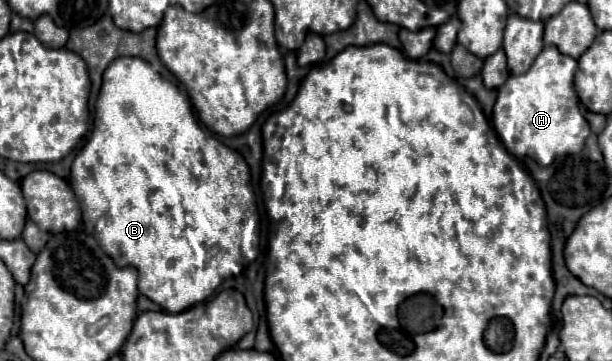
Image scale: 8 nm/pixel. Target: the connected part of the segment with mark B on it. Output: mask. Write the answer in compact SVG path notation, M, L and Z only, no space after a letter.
M119 57L115 59L103 73L103 87L95 105L95 121L93 121L93 131L91 139L87 145L81 149L81 153L75 157L71 165L71 189L82 211L82 222L88 235L93 235L101 249L113 259L117 267L135 267L139 271L139 291L149 297L153 303L161 305L169 313L181 313L195 303L205 301L215 293L215 289L231 275L240 275L243 267L251 261L255 261L259 253L259 237L257 237L257 207L255 207L255 197L249 183L249 167L245 159L233 157L237 155L229 147L225 147L221 141L217 141L209 131L205 131L199 121L193 115L189 99L179 91L179 87L169 81L163 81L157 71L153 71L143 59L139 57Z

